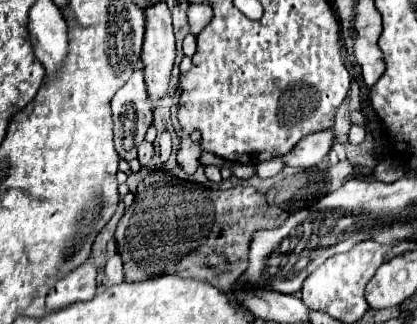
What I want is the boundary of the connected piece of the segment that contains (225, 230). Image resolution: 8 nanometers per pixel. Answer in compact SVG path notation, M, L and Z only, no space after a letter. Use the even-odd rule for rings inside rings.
M151 172L137 188L135 202L119 220L115 238L117 252L125 264L127 282L143 282L165 274L205 280L223 292L229 292L233 280L247 270L247 244L257 230L279 226L287 212L267 206L263 194L251 186L229 190L211 190L201 184L179 180L167 172ZM223 254L229 260L229 272L215 278L203 264L205 256Z

